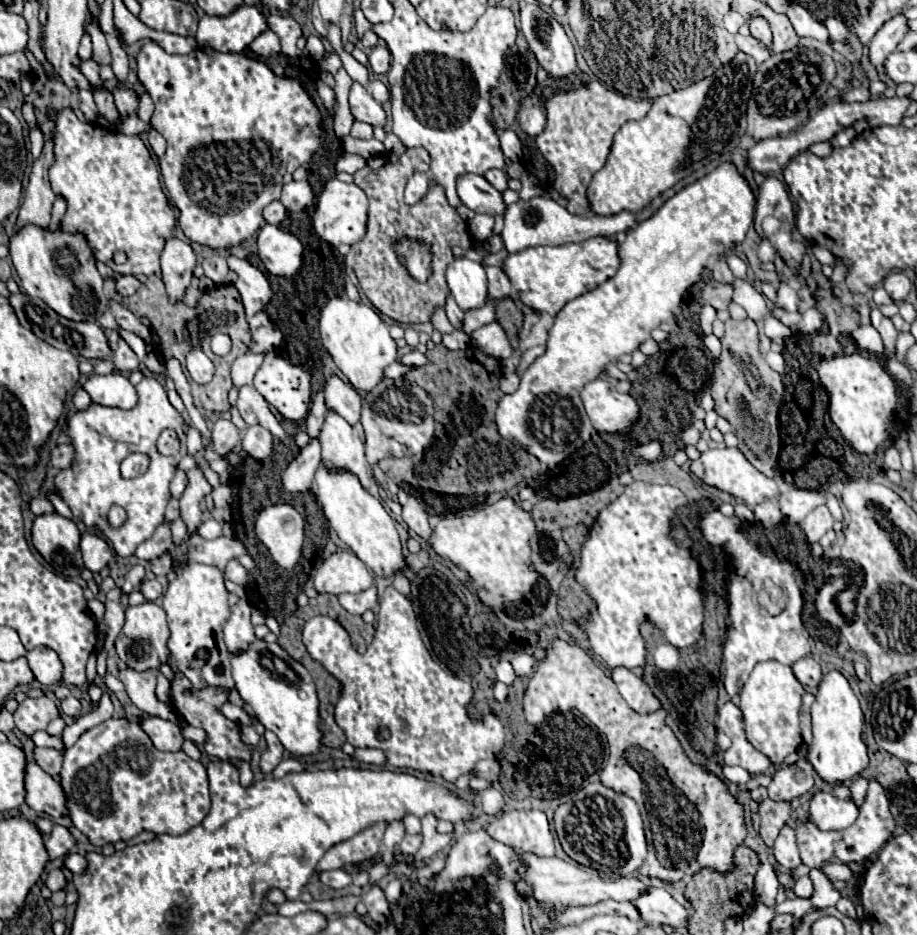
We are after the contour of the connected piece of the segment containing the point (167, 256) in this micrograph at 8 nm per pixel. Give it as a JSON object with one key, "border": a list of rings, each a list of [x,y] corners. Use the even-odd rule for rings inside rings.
{"border":[[[170,238],[162,250],[160,264],[170,300],[182,300],[182,294],[190,286],[192,270],[196,266],[192,246],[180,238]]]}

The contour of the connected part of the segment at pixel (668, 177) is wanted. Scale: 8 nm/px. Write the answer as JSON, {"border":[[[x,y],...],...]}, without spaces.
{"border":[[[738,52],[732,62],[684,90],[660,96],[642,120],[626,122],[614,136],[606,164],[588,186],[590,210],[602,216],[622,210],[640,212],[652,198],[692,172],[734,150],[746,134],[746,104],[752,94],[756,60]]]}

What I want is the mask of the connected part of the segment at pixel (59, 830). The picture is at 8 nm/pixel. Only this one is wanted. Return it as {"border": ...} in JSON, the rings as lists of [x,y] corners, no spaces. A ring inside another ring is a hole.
{"border":[[[54,824],[50,838],[46,838],[44,844],[50,854],[50,860],[54,860],[54,858],[60,858],[60,856],[66,856],[68,852],[72,852],[76,846],[76,838],[72,836],[72,832],[68,828]]]}

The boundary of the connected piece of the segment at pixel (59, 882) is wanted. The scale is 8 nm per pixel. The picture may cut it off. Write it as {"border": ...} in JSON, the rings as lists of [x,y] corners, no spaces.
{"border":[[[50,870],[48,876],[46,876],[46,886],[56,892],[56,890],[62,890],[66,886],[66,876],[62,870]]]}

